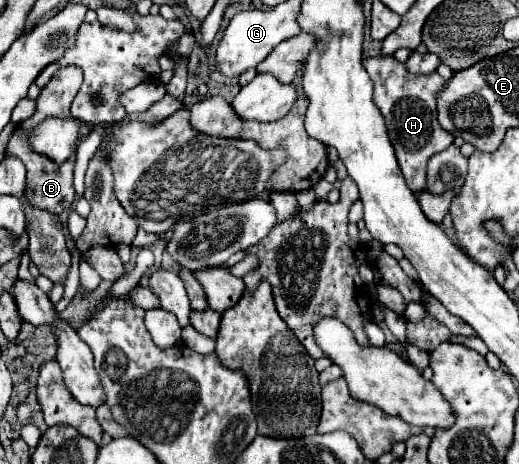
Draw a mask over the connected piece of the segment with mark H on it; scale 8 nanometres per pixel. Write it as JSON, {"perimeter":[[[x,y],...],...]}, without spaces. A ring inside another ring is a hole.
{"perimeter":[[[391,55],[369,57],[369,59],[365,59],[363,65],[365,65],[369,77],[373,79],[373,85],[375,85],[373,101],[385,119],[387,133],[395,147],[395,157],[399,161],[403,177],[413,193],[417,189],[425,189],[425,169],[427,169],[429,157],[447,149],[455,139],[437,121],[435,93],[441,89],[441,85],[445,81],[437,73],[429,73],[429,75],[409,73],[405,69],[405,65],[399,63]]]}

